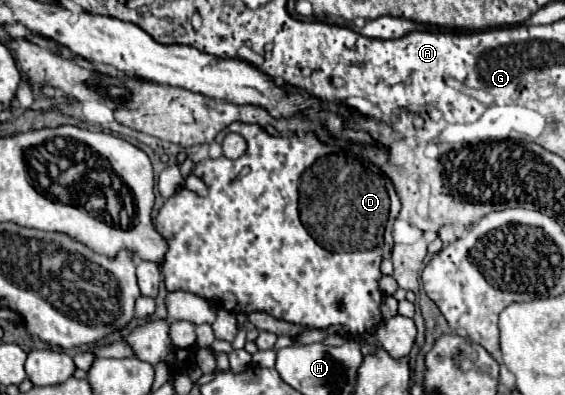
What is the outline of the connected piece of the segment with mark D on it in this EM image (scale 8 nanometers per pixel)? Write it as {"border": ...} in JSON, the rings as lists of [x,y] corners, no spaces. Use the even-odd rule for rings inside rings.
{"border":[[[232,123],[226,131],[222,131],[218,137],[216,137],[216,141],[222,141],[224,137],[226,137],[226,133],[230,133],[230,131],[234,131],[234,133],[240,133],[244,139],[246,139],[246,145],[248,145],[248,149],[246,149],[246,153],[242,155],[242,157],[238,157],[238,159],[226,159],[226,157],[218,157],[218,159],[210,159],[210,157],[206,157],[206,159],[202,159],[202,161],[198,161],[196,165],[194,165],[194,169],[192,169],[192,173],[198,177],[198,179],[202,179],[206,185],[208,185],[208,195],[206,197],[202,197],[202,195],[198,195],[198,193],[194,193],[194,191],[190,191],[190,189],[180,189],[176,195],[172,195],[170,199],[166,199],[166,203],[162,205],[162,209],[158,211],[158,215],[156,215],[156,219],[154,219],[154,227],[156,227],[156,231],[162,235],[162,239],[166,241],[166,255],[164,255],[164,263],[162,263],[162,273],[164,273],[164,283],[166,283],[166,289],[168,291],[174,291],[174,289],[186,289],[186,291],[192,291],[192,293],[196,293],[196,295],[200,295],[202,299],[206,299],[206,301],[210,301],[210,303],[214,303],[216,307],[222,307],[222,309],[228,309],[228,311],[232,311],[232,313],[252,313],[252,311],[264,311],[264,313],[270,313],[272,317],[276,317],[276,319],[282,319],[282,321],[288,321],[288,323],[298,323],[298,325],[306,325],[306,327],[310,327],[310,329],[324,329],[324,327],[332,327],[332,325],[344,325],[344,329],[346,329],[346,333],[348,333],[348,337],[352,337],[352,339],[358,339],[362,333],[366,333],[366,331],[374,331],[376,327],[378,327],[378,323],[382,321],[382,313],[380,313],[380,305],[382,305],[382,299],[384,299],[384,295],[382,295],[382,291],[380,291],[380,279],[382,279],[382,271],[380,271],[380,263],[382,263],[382,259],[390,259],[390,255],[392,255],[392,249],[394,249],[394,241],[392,241],[392,227],[394,227],[394,219],[398,217],[398,213],[400,213],[400,199],[398,199],[398,193],[396,193],[396,189],[394,189],[394,185],[392,183],[388,183],[388,179],[384,177],[384,175],[380,175],[380,173],[374,173],[374,171],[370,171],[354,153],[350,153],[350,151],[342,151],[342,149],[338,149],[338,147],[330,147],[330,145],[326,145],[326,143],[322,143],[320,139],[318,139],[318,135],[314,133],[314,131],[310,131],[310,133],[306,133],[304,137],[290,137],[290,139],[286,139],[286,137],[282,137],[282,135],[276,135],[276,137],[272,137],[272,135],[268,135],[260,125],[244,125],[244,123]],[[244,169],[250,169],[250,173],[246,173],[246,175],[242,175],[242,177],[238,177],[240,175],[240,171],[244,171]],[[234,177],[238,177],[238,181],[236,183],[230,183],[230,179],[234,179]]]}

